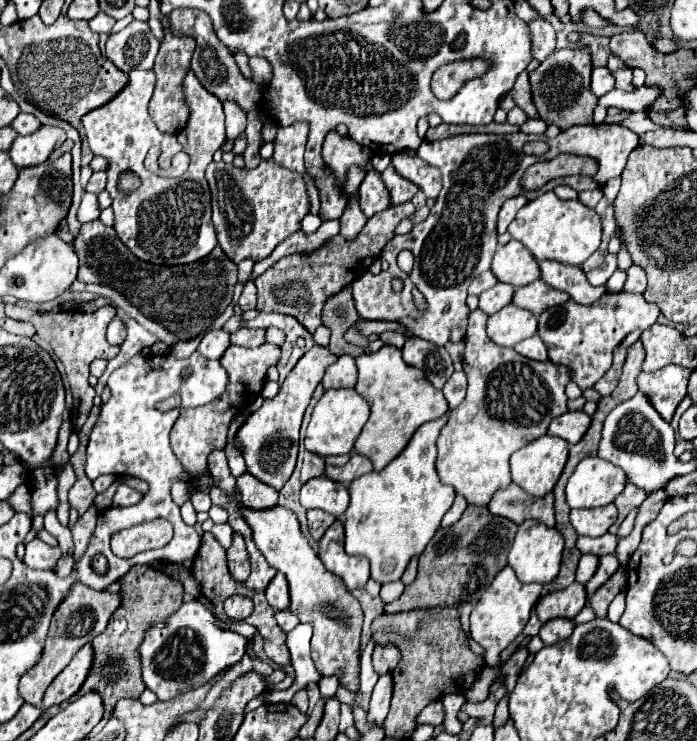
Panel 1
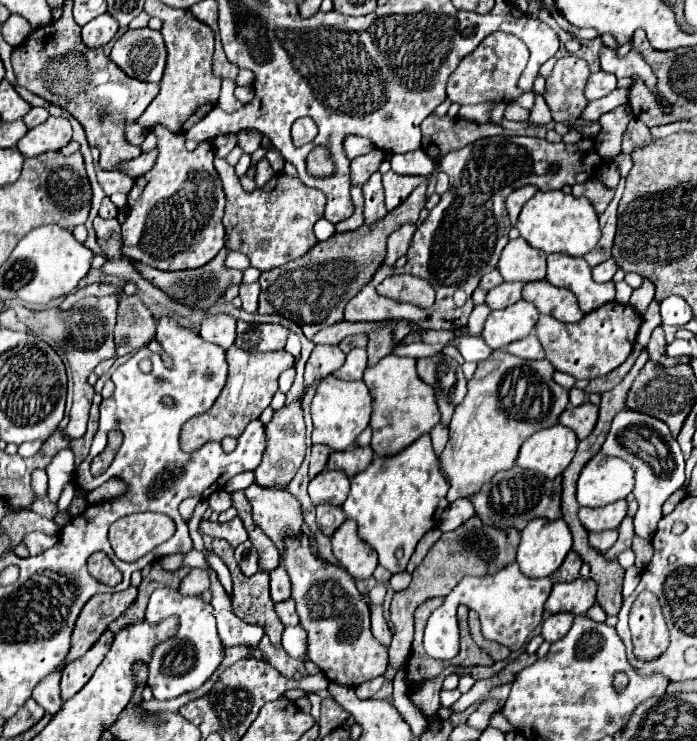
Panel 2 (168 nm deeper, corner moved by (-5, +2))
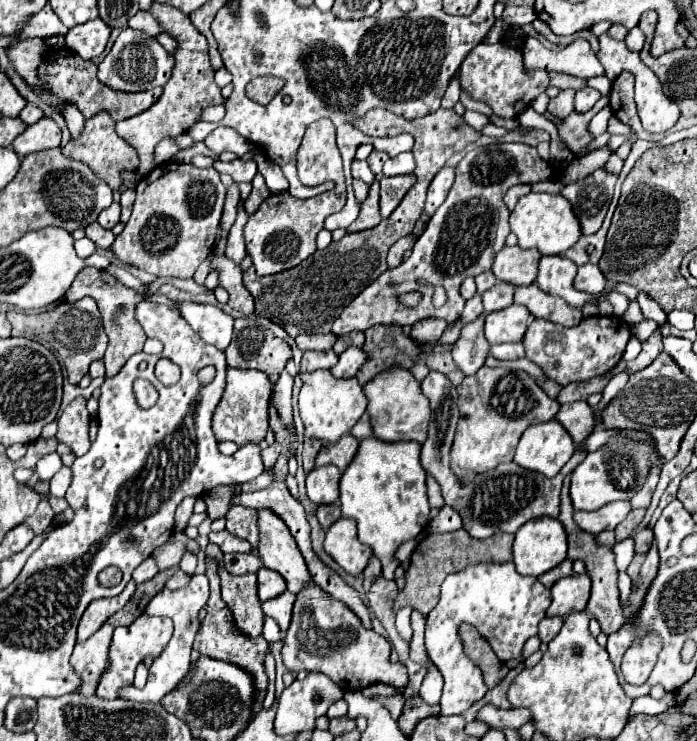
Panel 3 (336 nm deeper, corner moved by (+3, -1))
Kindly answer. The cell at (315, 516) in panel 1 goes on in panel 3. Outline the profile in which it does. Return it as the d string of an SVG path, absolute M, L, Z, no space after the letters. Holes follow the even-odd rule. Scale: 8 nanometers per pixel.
M330 503L330 505L320 505L318 507L318 521L324 529L328 529L334 521L340 519L340 505L338 503Z

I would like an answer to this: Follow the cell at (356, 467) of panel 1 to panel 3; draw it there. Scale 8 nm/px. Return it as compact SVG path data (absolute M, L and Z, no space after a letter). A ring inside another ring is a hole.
M344 435L340 441L336 443L328 443L320 449L318 457L316 457L316 467L322 467L322 465L336 465L340 471L344 471L350 461L354 459L358 451L358 441L356 437L352 435Z

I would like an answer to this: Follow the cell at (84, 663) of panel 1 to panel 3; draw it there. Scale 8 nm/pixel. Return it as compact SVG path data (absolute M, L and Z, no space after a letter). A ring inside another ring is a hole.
M104 623L90 639L86 639L84 643L76 643L70 663L84 681L82 689L78 691L80 695L96 693L96 685L100 683L100 677L108 667L108 647L112 641L112 633L114 627Z

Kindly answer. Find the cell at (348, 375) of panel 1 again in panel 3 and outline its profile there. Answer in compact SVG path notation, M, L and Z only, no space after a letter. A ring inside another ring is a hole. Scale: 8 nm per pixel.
M348 347L340 355L340 361L330 371L334 377L354 377L364 361L366 361L366 355L360 347Z

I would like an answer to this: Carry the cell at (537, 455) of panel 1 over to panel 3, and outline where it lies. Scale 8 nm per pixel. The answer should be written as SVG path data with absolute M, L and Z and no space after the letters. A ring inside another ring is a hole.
M554 419L532 425L520 437L514 463L524 469L554 477L572 457L576 445L568 431Z

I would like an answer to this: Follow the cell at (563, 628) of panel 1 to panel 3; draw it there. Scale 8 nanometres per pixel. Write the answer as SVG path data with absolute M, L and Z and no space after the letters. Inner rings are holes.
M544 617L540 621L540 627L538 627L538 637L542 639L542 643L550 643L562 629L562 617Z

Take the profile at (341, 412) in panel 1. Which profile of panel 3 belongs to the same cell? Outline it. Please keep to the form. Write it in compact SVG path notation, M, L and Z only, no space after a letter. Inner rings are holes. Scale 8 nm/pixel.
M312 371L312 373L300 373L302 389L300 389L300 417L306 427L306 437L316 437L326 443L338 441L342 435L350 433L354 423L360 419L360 415L366 411L368 399L362 391L362 385L352 379L336 379L330 371Z

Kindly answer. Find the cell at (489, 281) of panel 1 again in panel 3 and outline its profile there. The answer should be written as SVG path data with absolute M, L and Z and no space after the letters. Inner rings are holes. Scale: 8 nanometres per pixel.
M486 271L486 273L480 273L476 275L476 285L478 285L478 293L484 293L488 291L492 285L496 283L496 277L492 271Z

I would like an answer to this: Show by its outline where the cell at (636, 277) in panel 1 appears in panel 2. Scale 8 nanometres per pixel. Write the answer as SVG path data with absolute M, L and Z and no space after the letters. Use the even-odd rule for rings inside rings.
M644 278L644 284L632 292L632 296L630 296L630 306L634 306L638 314L644 315L654 298L654 294L655 285L652 282L648 282L648 278Z

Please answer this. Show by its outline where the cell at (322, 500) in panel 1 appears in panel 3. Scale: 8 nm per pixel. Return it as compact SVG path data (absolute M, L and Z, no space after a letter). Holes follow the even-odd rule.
M324 465L316 467L306 477L306 491L312 503L336 503L338 501L338 483L340 483L340 471L336 465Z

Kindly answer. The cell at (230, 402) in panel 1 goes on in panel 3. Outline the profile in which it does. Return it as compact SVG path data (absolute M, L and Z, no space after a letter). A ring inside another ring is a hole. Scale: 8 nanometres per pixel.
M228 369L226 391L216 407L212 429L218 441L234 441L236 445L260 443L268 433L268 399L270 399L270 383L266 373L262 371L244 371L244 369Z

